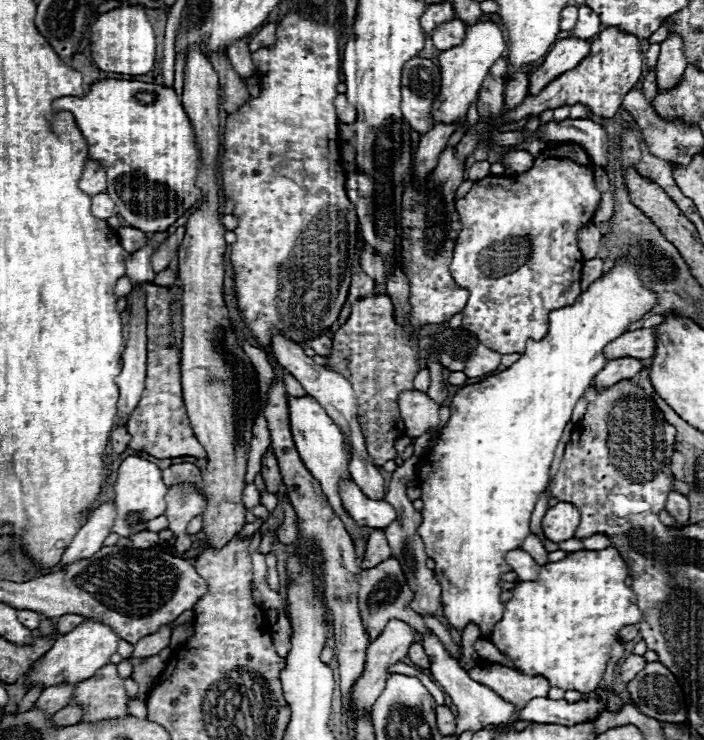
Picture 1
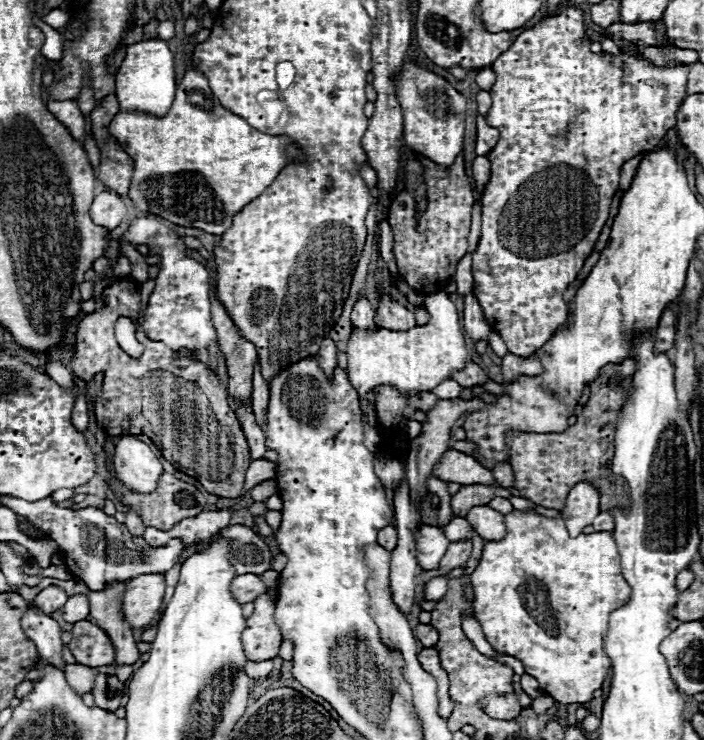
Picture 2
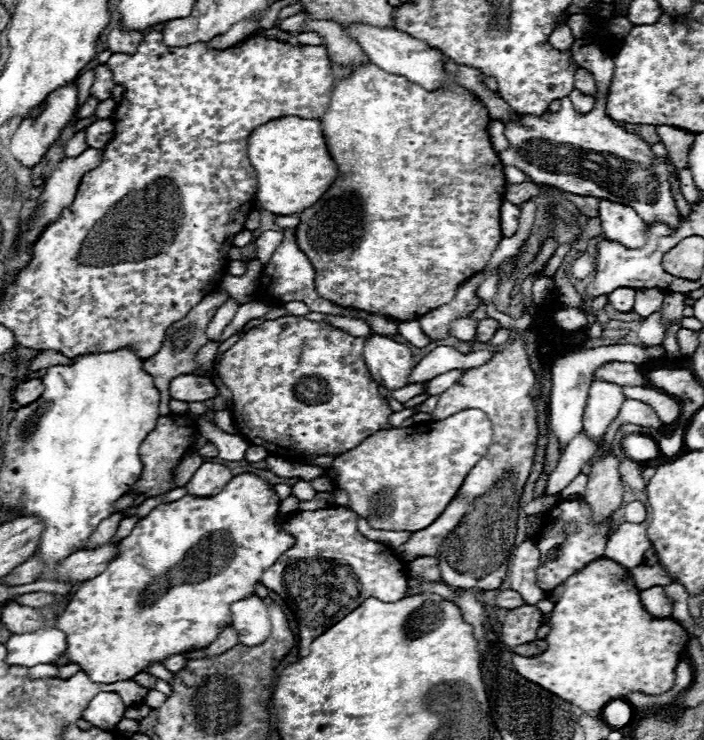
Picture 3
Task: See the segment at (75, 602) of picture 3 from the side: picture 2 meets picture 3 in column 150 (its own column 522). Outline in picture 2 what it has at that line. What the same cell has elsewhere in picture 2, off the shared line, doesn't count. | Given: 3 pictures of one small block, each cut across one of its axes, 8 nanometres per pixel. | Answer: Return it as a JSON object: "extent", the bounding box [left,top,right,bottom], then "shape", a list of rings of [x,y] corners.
{"extent":[470,510,630,702],"shape":[[[512,510],[504,514],[506,536],[502,540],[484,542],[480,564],[470,574],[474,592],[474,618],[480,622],[486,640],[496,652],[518,658],[526,674],[534,676],[540,688],[556,702],[588,702],[592,692],[602,688],[610,660],[604,652],[604,634],[608,616],[630,598],[630,586],[620,572],[618,546],[612,532],[578,534],[572,538],[564,518],[548,518],[538,512]]]}

